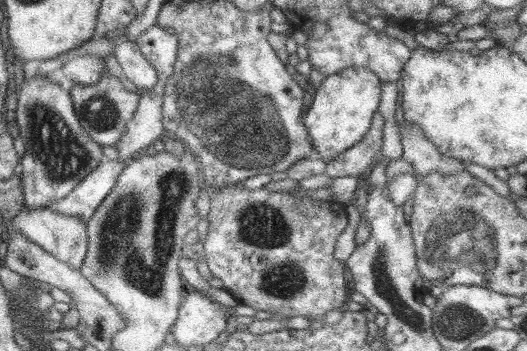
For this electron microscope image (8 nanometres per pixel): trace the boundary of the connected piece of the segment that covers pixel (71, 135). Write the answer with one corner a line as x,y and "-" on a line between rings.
31,73
30,79
24,78
20,83
17,95
16,123
26,148
24,157
20,158
18,171
22,181
22,193
24,193
23,205
30,209
46,208
64,199
100,163
104,156
102,146
96,143
81,126
69,91
62,90
54,81
54,76
43,78

